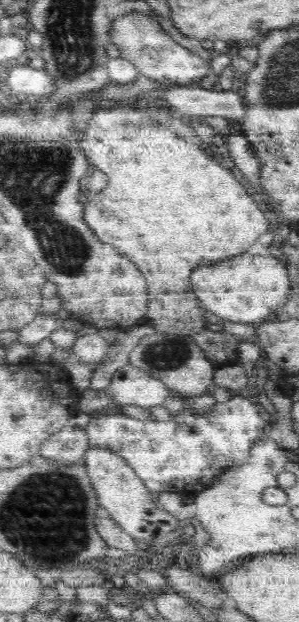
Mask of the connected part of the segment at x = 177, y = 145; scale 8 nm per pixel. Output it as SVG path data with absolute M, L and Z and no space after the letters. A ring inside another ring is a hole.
M128 101L95 106L93 116L89 119L88 127L83 132L80 142L81 150L85 152L87 162L93 165L95 169L103 171L103 173L109 177L107 187L105 187L101 193L97 193L93 199L89 199L89 201L85 203L85 213L83 213L85 217L83 217L83 219L85 219L85 223L89 225L89 229L93 229L93 233L97 235L97 239L99 239L101 243L109 243L109 245L113 245L121 255L127 255L127 257L137 265L137 269L145 275L148 287L146 290L149 291L148 311L146 313L147 323L159 332L175 333L180 336L189 337L195 341L197 346L203 350L207 359L213 364L231 366L239 363L237 356L238 338L229 333L206 330L205 326L207 322L203 318L204 307L202 307L200 301L193 293L183 293L183 289L185 289L185 285L189 283L189 275L191 275L191 271L193 271L195 267L205 265L205 263L211 263L211 261L217 262L219 259L229 259L229 257L239 255L239 253L250 251L250 247L253 246L253 243L256 244L258 239L268 232L269 222L265 219L265 215L263 214L264 207L260 207L255 200L247 194L243 186L241 186L239 181L233 176L233 173L223 168L209 149L207 149L207 151L201 150L197 145L188 140L185 132L179 132L175 128L169 127L165 122L156 122L154 119L151 119L145 111L132 107Z

